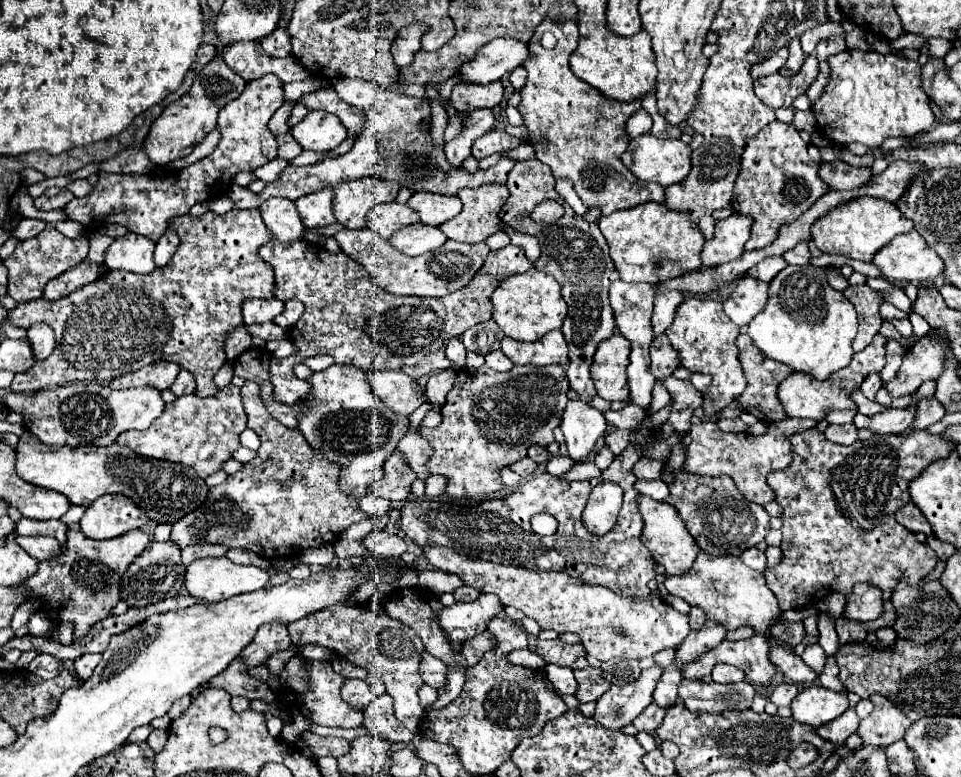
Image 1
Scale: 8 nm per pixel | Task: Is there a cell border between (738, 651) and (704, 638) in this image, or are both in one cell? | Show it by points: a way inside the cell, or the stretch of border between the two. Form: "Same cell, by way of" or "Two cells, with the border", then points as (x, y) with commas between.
Two cells, with the border (681, 669), (687, 666), (687, 663), (695, 662), (696, 658), (705, 654), (708, 650), (713, 650), (725, 639)

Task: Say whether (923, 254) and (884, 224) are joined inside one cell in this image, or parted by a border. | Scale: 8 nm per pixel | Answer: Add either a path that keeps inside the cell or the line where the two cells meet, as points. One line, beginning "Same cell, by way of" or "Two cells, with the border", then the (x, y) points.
Two cells, with the border (871, 262), (872, 258), (888, 242), (892, 241), (892, 238), (910, 232), (913, 229)

